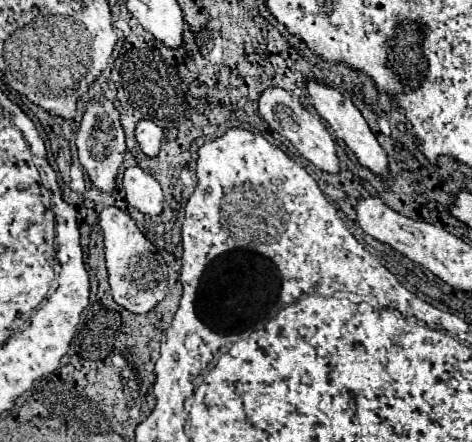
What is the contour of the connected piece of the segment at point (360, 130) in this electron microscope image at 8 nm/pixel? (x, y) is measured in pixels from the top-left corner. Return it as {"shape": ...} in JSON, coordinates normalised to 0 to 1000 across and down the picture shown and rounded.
{"shape":[[[655,181],[650,186],[650,199],[655,199],[655,217],[663,222],[663,240],[672,249],[672,258],[706,290],[710,308],[718,317],[731,321],[731,330],[756,353],[761,371],[778,385],[786,385],[790,394],[807,398],[807,403],[824,403],[824,367],[820,367],[820,348],[816,339],[807,335],[807,326],[799,321],[794,303],[786,299],[786,290],[778,285],[773,267],[765,262],[765,253],[748,240],[748,231],[735,222],[735,217],[722,217],[722,208],[714,208],[710,199],[697,199],[697,195],[684,195],[684,190],[672,190],[667,181]]]}

